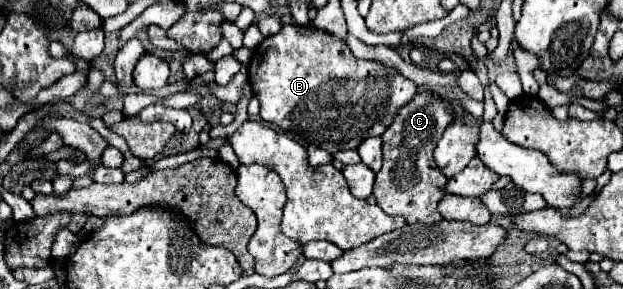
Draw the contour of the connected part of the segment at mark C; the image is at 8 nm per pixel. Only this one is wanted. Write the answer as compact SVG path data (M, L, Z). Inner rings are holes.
M420 89L412 101L408 101L392 125L384 131L384 165L376 173L374 197L378 207L388 215L400 215L408 225L412 223L438 223L442 215L436 205L446 195L446 181L438 165L434 163L434 147L442 137L444 129L452 123L452 103L440 99L428 89Z

